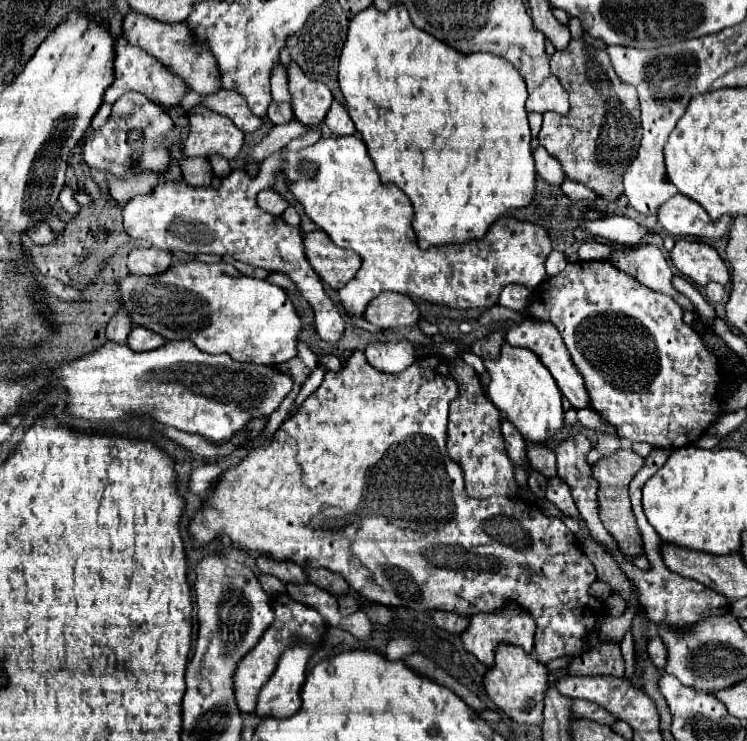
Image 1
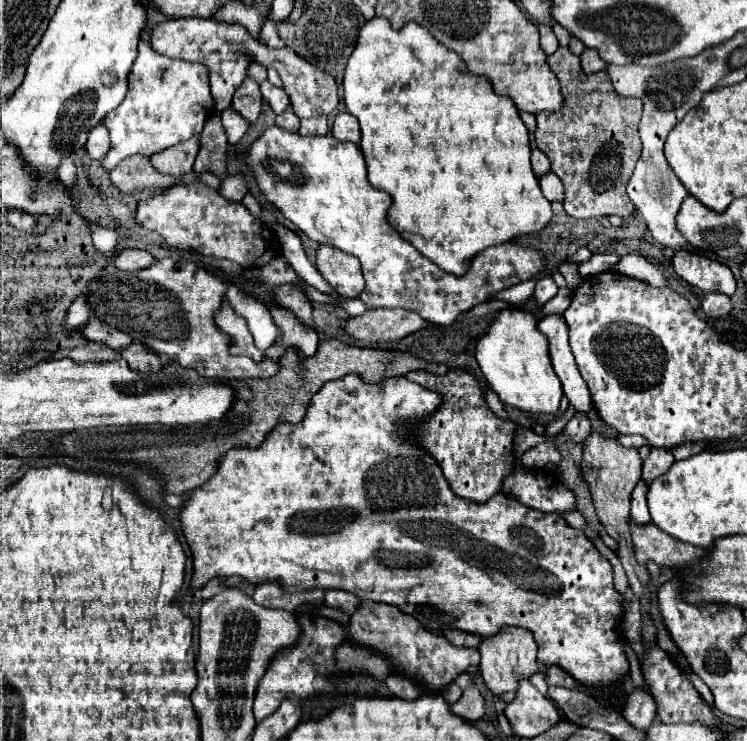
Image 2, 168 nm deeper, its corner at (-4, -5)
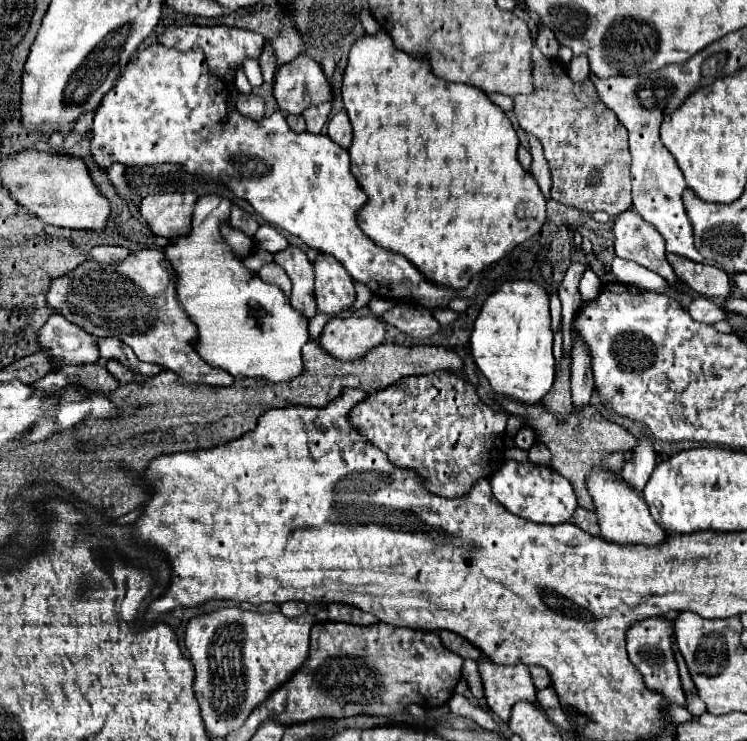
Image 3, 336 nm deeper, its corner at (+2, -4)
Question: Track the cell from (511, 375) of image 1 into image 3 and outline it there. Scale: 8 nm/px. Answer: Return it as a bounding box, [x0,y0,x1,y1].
[471,281,555,405]

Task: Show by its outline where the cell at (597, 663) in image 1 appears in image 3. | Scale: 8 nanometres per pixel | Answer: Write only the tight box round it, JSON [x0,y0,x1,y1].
[529,667,551,689]

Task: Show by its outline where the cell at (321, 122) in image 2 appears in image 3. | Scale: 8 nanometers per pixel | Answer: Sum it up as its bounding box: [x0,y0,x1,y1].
[301,103,331,133]

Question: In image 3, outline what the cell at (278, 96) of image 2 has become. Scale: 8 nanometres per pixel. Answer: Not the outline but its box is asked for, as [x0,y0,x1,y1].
[91,43,485,311]

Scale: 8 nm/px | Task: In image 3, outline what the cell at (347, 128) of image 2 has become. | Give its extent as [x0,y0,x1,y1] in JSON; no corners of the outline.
[327,111,353,149]

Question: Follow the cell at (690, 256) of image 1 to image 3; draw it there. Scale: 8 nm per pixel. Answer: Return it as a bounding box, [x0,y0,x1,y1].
[667,253,729,297]

